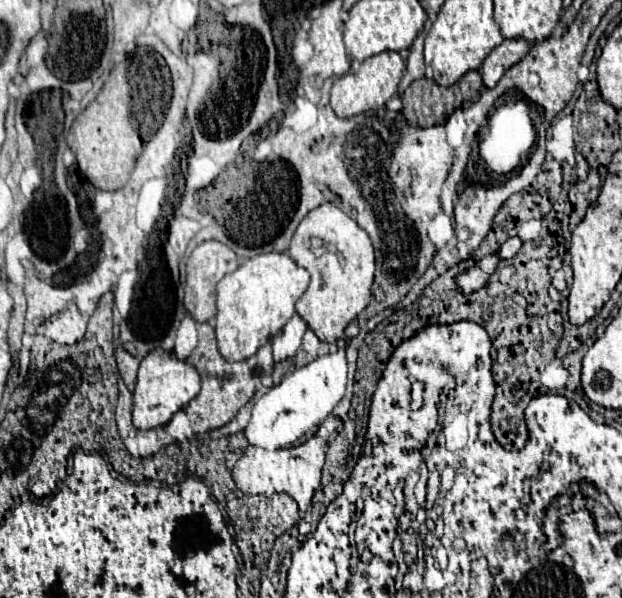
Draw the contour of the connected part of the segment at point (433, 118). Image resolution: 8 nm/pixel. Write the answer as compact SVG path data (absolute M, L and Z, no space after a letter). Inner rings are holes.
M431 79L415 81L403 95L403 115L413 127L443 125L453 111L455 93L435 85Z

